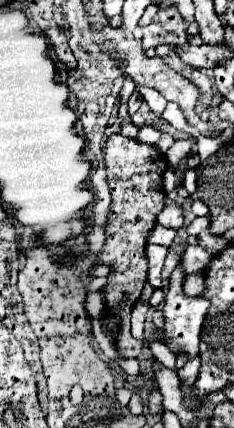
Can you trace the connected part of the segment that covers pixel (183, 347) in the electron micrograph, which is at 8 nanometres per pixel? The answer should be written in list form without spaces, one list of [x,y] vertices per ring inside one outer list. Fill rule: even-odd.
[[[181,266],[175,268],[169,290],[163,302],[165,326],[163,326],[163,342],[173,354],[185,354],[187,358],[195,358],[199,354],[199,334],[205,312],[209,310],[209,300],[205,298],[189,298],[183,294]]]

